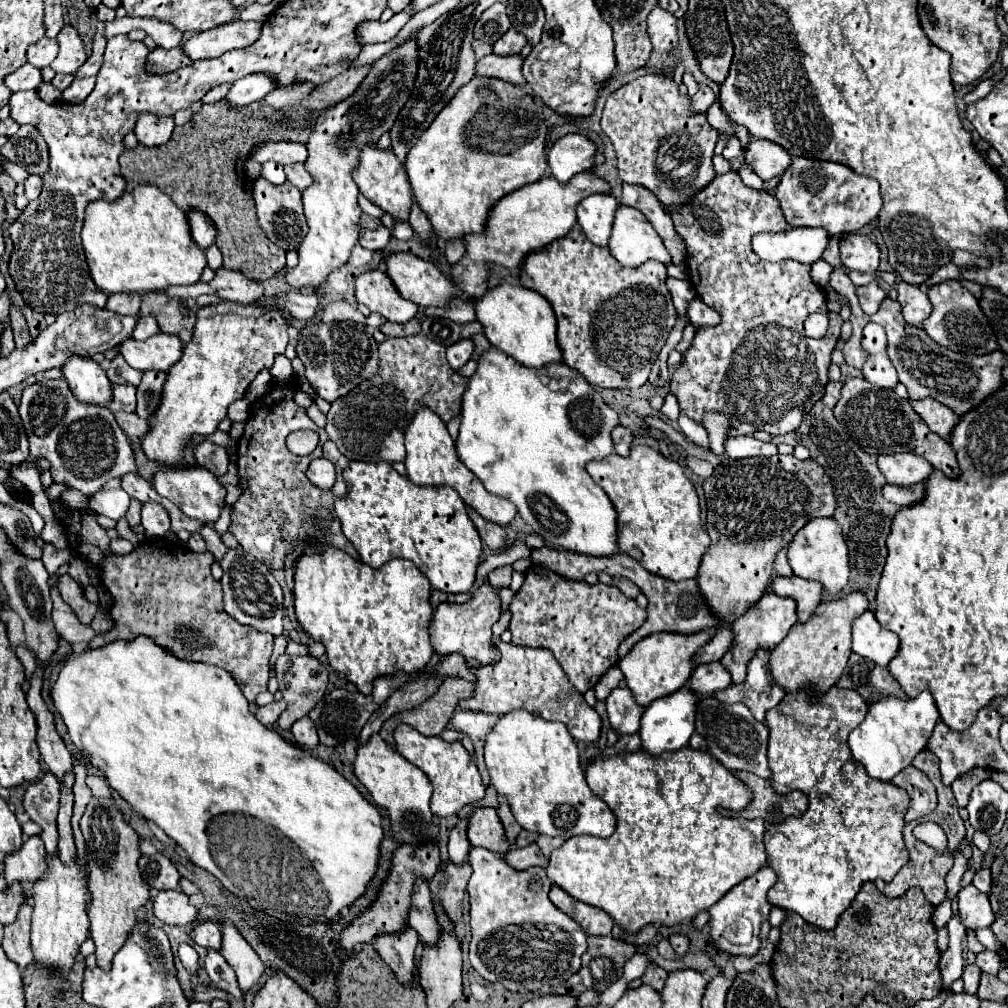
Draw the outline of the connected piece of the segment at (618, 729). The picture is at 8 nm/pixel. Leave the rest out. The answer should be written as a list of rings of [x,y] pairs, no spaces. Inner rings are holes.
[[[616,688],[606,698],[606,710],[610,724],[618,736],[628,736],[638,732],[642,706],[638,706],[628,688]]]

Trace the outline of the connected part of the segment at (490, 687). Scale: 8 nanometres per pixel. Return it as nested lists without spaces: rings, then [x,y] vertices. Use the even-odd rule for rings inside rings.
[[[498,642],[496,648],[500,650],[502,658],[496,664],[488,664],[476,670],[476,690],[472,698],[460,700],[460,708],[476,710],[486,714],[508,714],[512,710],[526,708],[530,714],[540,716],[544,720],[554,720],[566,724],[568,732],[578,742],[594,742],[600,736],[602,720],[598,712],[584,702],[584,696],[578,694],[570,680],[566,678],[564,670],[556,662],[550,650],[534,650],[534,648],[520,648],[512,642]]]

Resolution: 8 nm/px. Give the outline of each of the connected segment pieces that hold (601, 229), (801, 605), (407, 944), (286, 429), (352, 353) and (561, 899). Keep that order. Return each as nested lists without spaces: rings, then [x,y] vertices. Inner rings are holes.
[[[592,194],[578,204],[578,224],[582,226],[590,242],[598,246],[608,244],[616,210],[618,200],[612,194]]]
[[[774,576],[772,578],[772,592],[782,598],[794,598],[796,600],[796,614],[800,622],[806,622],[814,608],[820,604],[822,586],[812,580],[804,580],[798,576]]]
[[[406,928],[396,934],[380,934],[372,940],[374,948],[386,960],[386,964],[396,972],[398,980],[404,984],[410,982],[414,972],[414,948],[420,942],[418,932],[412,928]]]
[[[292,380],[284,382],[284,384],[276,384],[264,398],[256,400],[252,404],[252,414],[246,422],[244,434],[238,440],[238,474],[240,474],[240,488],[242,488],[242,496],[238,498],[238,502],[234,504],[234,512],[232,512],[232,524],[230,524],[230,532],[236,536],[238,544],[242,548],[246,548],[246,552],[250,552],[254,558],[262,560],[270,570],[280,570],[286,566],[294,566],[294,562],[298,560],[298,556],[304,554],[306,546],[312,544],[316,548],[328,548],[328,546],[336,546],[344,552],[348,552],[352,558],[358,558],[356,548],[348,542],[348,538],[342,534],[340,530],[340,520],[334,512],[334,500],[336,496],[330,490],[322,490],[314,484],[310,484],[310,480],[306,478],[306,468],[310,464],[312,458],[320,458],[322,456],[322,444],[328,440],[326,430],[318,428],[306,414],[304,408],[300,408],[294,402],[294,384]],[[294,430],[314,430],[320,434],[320,444],[318,448],[308,454],[308,456],[296,456],[286,448],[286,436]]]
[[[318,322],[318,324],[306,326],[298,336],[296,352],[298,352],[298,358],[306,366],[306,378],[310,382],[310,386],[326,402],[334,402],[334,400],[346,396],[350,390],[354,390],[356,386],[366,382],[368,378],[376,376],[376,372],[378,372],[378,342],[372,338],[372,332],[368,332],[366,326],[356,328],[356,326],[352,326],[352,322],[330,322],[330,324]]]
[[[552,886],[550,900],[556,908],[560,908],[564,914],[568,914],[572,920],[576,920],[588,936],[606,936],[606,934],[610,934],[610,930],[614,926],[612,918],[604,910],[578,902],[576,898],[568,896],[558,886]]]

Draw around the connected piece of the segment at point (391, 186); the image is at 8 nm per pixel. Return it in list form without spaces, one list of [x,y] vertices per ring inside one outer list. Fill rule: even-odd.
[[[366,144],[366,148],[362,150],[362,156],[360,156],[360,166],[354,170],[354,182],[358,184],[360,192],[368,200],[372,200],[386,212],[394,214],[396,220],[408,220],[414,194],[412,194],[412,186],[406,176],[404,164],[394,156],[392,148],[384,150],[384,148],[378,148],[378,144]]]

